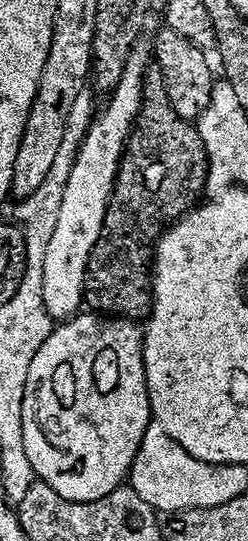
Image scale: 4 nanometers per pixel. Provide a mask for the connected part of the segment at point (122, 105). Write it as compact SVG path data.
M135 50L125 63L120 82L107 98L106 108L87 129L76 155L71 160L56 230L48 243L42 264L42 298L46 313L56 321L67 320L79 312L86 295L87 263L92 247L102 233L106 211L113 196L114 184L125 152L126 142L135 126L136 115L144 97L146 55Z

